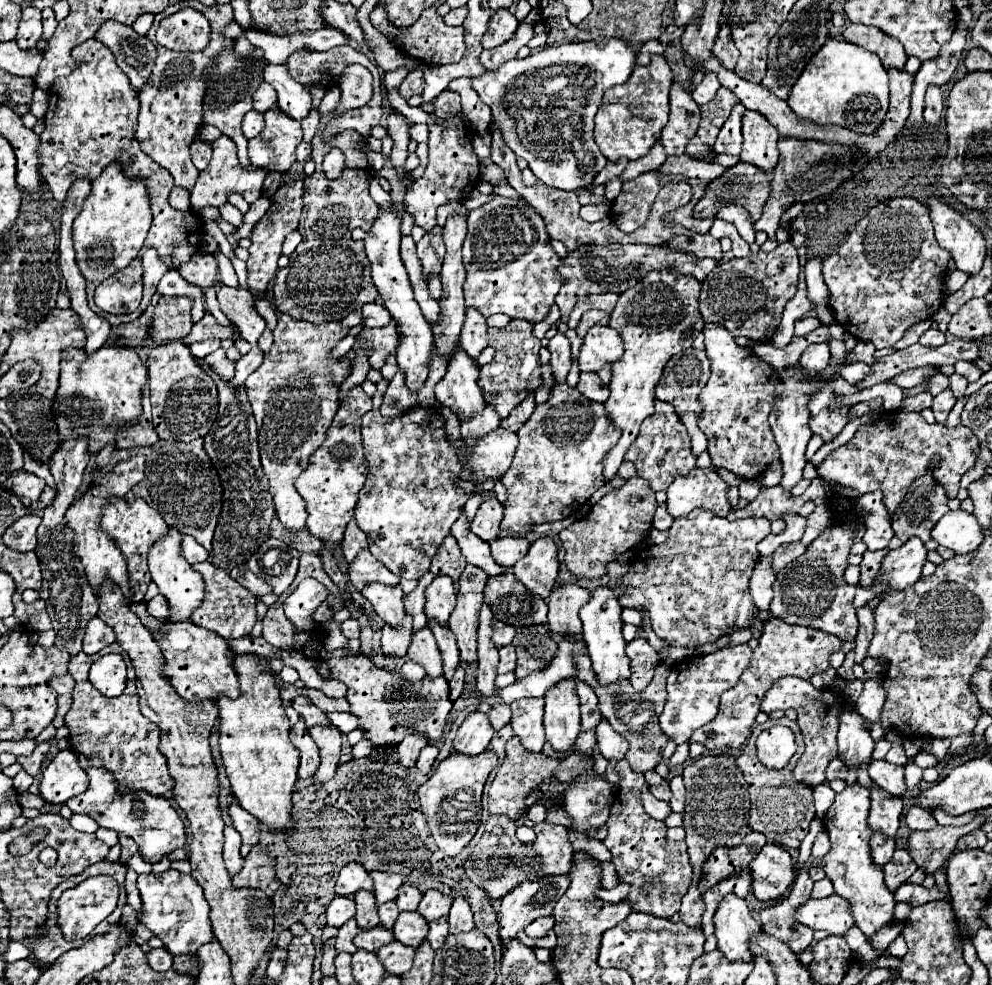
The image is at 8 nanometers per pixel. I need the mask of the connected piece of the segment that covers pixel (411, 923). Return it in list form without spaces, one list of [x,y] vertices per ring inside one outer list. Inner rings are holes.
[[[399,913],[397,921],[395,921],[395,927],[393,927],[393,937],[407,945],[407,947],[413,947],[417,949],[425,939],[427,939],[427,921],[417,913]]]

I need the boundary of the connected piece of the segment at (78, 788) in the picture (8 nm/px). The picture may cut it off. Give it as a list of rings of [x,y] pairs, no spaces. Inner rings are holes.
[[[61,751],[43,771],[39,783],[39,795],[47,803],[63,805],[67,799],[83,793],[89,785],[85,771],[79,767],[79,761],[73,751]]]

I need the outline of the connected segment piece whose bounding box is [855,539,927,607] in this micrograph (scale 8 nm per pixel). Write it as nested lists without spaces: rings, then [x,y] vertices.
[[[909,539],[899,549],[889,551],[887,557],[883,559],[879,581],[871,589],[863,589],[861,585],[857,585],[855,605],[857,607],[867,605],[877,593],[881,593],[887,587],[889,589],[911,587],[913,583],[919,581],[925,561],[927,561],[927,549],[921,539]]]

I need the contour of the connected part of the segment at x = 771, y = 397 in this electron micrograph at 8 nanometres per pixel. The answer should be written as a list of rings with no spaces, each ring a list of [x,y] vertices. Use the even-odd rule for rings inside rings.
[[[707,323],[703,335],[705,351],[711,361],[711,377],[699,395],[703,407],[699,427],[707,435],[711,461],[715,467],[729,469],[745,479],[761,477],[767,465],[779,459],[779,449],[767,421],[775,405],[775,381],[779,381],[779,373],[755,357],[751,349],[739,347],[725,327]]]

